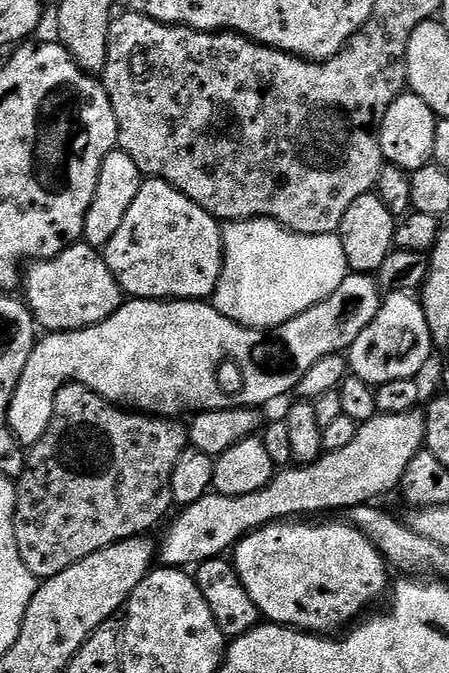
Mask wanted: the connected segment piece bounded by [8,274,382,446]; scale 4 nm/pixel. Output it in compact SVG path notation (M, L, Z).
M349 274L342 282L342 286L338 286L338 290L334 290L334 294L330 294L330 298L318 302L318 306L310 306L310 310L298 314L298 318L294 318L277 328L267 330L246 328L242 324L236 324L230 318L222 315L211 303L203 300L170 300L165 302L132 298L121 304L115 314L100 324L83 328L80 332L49 332L41 335L30 354L30 359L26 361L26 370L22 370L22 378L18 378L18 390L14 390L14 398L10 402L10 410L8 411L10 430L20 439L21 444L25 446L37 444L44 437L44 432L48 428L48 420L52 417L56 391L69 382L86 386L91 392L96 392L103 400L109 400L112 404L125 410L135 410L141 414L165 418L180 418L183 417L183 412L195 414L210 410L226 410L227 408L259 409L260 404L272 404L275 400L282 399L287 392L289 394L295 393L298 382L302 382L302 374L306 374L306 370L310 370L310 366L315 366L318 363L318 358L326 358L330 354L347 353L358 338L358 334L362 334L362 330L366 330L366 326L370 326L370 322L374 322L374 314L378 314L382 299L382 291L380 292L379 286L376 285L376 279L377 277L372 274Z

